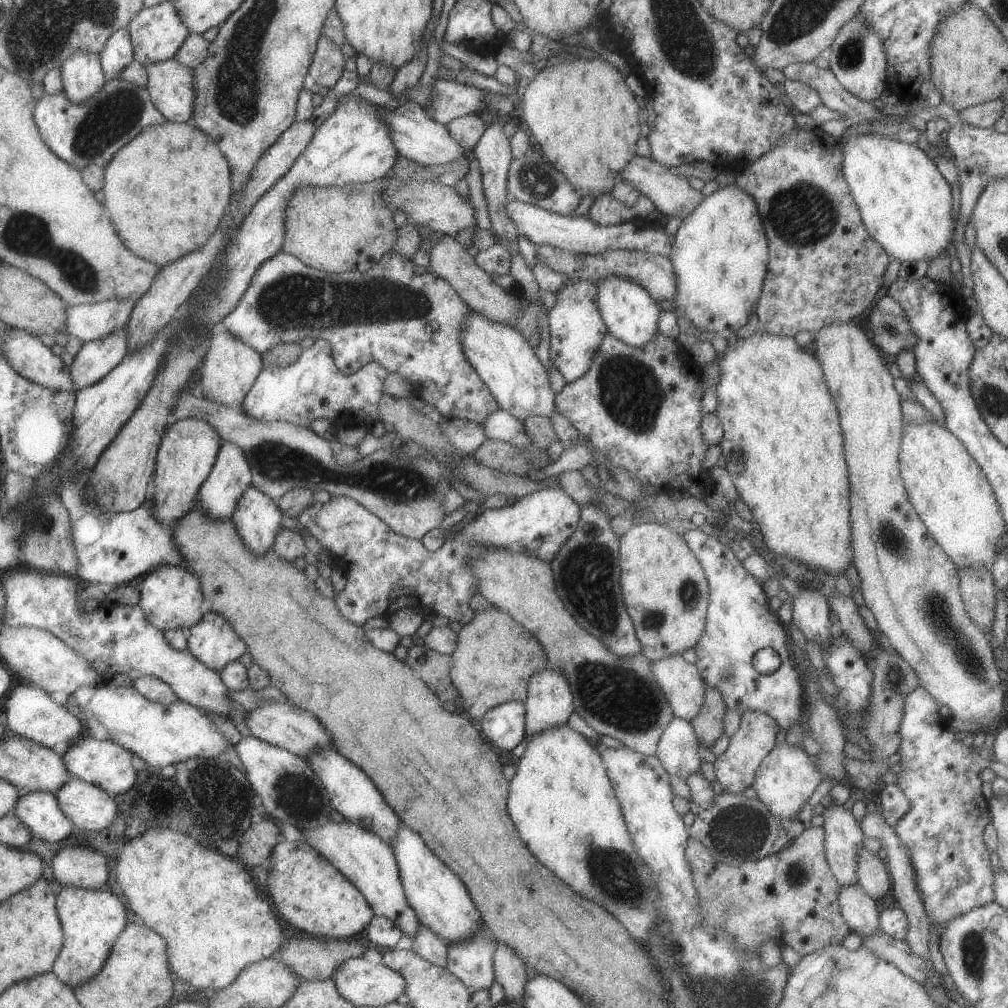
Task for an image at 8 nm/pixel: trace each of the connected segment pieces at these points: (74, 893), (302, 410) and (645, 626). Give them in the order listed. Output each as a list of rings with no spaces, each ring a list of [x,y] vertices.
[[[63,888],[57,894],[57,916],[63,926],[63,948],[53,964],[53,974],[59,978],[59,982],[71,986],[73,990],[77,986],[85,986],[97,978],[97,974],[103,970],[107,956],[111,954],[111,946],[117,942],[119,934],[125,930],[129,920],[125,918],[127,912],[107,888],[103,890],[83,890],[83,888]]]
[[[315,340],[313,346],[303,348],[299,352],[299,358],[293,364],[283,366],[283,368],[261,370],[255,384],[245,394],[241,406],[243,406],[245,414],[249,414],[251,418],[257,418],[261,422],[291,422],[297,426],[309,426],[315,418],[327,418],[329,422],[339,420],[339,424],[343,426],[347,422],[341,422],[341,420],[343,418],[349,420],[353,416],[353,412],[355,412],[355,422],[359,422],[359,418],[363,418],[363,422],[365,422],[365,416],[371,416],[371,422],[377,422],[379,420],[379,398],[385,394],[383,380],[387,374],[389,372],[383,366],[371,362],[371,364],[365,364],[363,368],[359,368],[357,372],[353,372],[351,376],[345,376],[345,374],[341,374],[341,370],[337,370],[333,356],[331,356],[331,346],[327,344],[327,340]]]
[[[657,522],[631,526],[619,538],[619,566],[621,592],[643,648],[641,654],[653,662],[695,646],[705,628],[709,582],[683,536]]]

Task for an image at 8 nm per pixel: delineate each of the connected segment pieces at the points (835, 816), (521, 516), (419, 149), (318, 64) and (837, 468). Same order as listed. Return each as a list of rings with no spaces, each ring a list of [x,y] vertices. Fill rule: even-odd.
[[[825,802],[823,818],[825,858],[829,870],[839,888],[849,888],[857,884],[857,858],[863,848],[865,834],[851,812],[841,806],[835,808],[831,802]]]
[[[561,486],[543,488],[523,496],[507,508],[483,510],[483,514],[463,526],[463,530],[451,534],[439,550],[427,552],[421,540],[393,532],[381,518],[371,514],[353,498],[331,498],[331,502],[313,504],[297,516],[299,526],[317,538],[321,546],[323,538],[319,534],[325,534],[325,548],[329,548],[329,542],[347,542],[347,552],[343,554],[343,558],[347,558],[343,560],[347,582],[333,600],[341,616],[357,626],[363,626],[373,616],[389,616],[403,606],[433,610],[435,616],[445,616],[449,622],[459,620],[461,624],[469,624],[475,612],[471,612],[467,602],[477,592],[477,582],[465,564],[469,546],[505,548],[515,554],[535,556],[549,564],[575,532],[579,518],[581,506],[565,490],[561,490]]]
[[[401,102],[401,106],[397,106],[395,110],[391,112],[385,112],[383,110],[383,120],[389,124],[391,128],[391,138],[393,138],[393,144],[399,152],[399,158],[407,158],[411,162],[417,162],[421,166],[449,166],[453,162],[461,162],[461,164],[467,164],[469,166],[469,160],[467,160],[467,152],[471,150],[465,150],[463,146],[459,146],[449,130],[439,124],[437,120],[433,120],[425,108],[417,106],[415,102]]]
[[[321,34],[317,40],[315,54],[311,58],[309,76],[321,88],[331,90],[335,86],[335,82],[341,78],[341,72],[343,72],[343,56],[339,52],[339,46],[335,46],[329,38],[325,38]]]
[[[765,328],[755,330],[747,338],[739,338],[735,348],[725,348],[715,356],[719,382],[715,386],[715,416],[723,428],[719,442],[739,500],[743,500],[763,536],[763,546],[771,556],[787,556],[807,570],[823,568],[829,576],[843,574],[851,554],[849,542],[849,502],[847,502],[847,470],[841,458],[841,430],[835,404],[823,384],[823,374],[813,358],[813,350],[803,348],[789,336],[769,334]]]

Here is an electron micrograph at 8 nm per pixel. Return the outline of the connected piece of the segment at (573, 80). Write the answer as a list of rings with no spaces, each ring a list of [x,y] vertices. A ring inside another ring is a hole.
[[[563,56],[563,60],[555,66],[549,66],[549,62],[537,66],[537,74],[527,84],[523,102],[519,102],[517,108],[517,120],[521,128],[533,136],[533,140],[543,150],[543,158],[563,172],[567,182],[571,182],[573,188],[581,192],[581,196],[599,198],[601,192],[611,192],[619,182],[617,176],[621,174],[623,166],[635,156],[635,140],[641,138],[639,116],[643,112],[637,108],[635,96],[625,86],[623,76],[607,60],[601,60],[601,56],[595,56],[593,60],[577,58],[573,62],[565,60]]]

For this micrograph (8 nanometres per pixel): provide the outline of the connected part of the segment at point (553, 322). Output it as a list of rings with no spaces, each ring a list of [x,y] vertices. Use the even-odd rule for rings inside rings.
[[[569,280],[557,294],[557,304],[547,310],[549,318],[549,352],[551,352],[551,362],[553,368],[559,370],[559,374],[569,382],[581,378],[591,364],[593,354],[597,352],[603,336],[607,334],[607,328],[601,320],[601,314],[597,310],[595,302],[595,282],[591,280]]]

